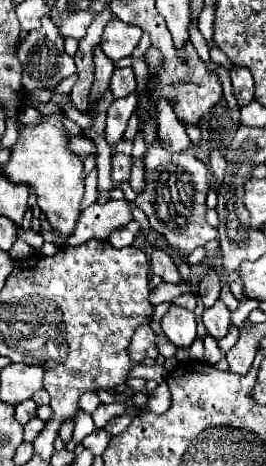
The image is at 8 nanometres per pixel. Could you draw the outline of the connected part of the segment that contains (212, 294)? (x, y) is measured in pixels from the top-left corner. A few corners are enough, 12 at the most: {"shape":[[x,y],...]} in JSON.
{"shape":[[216,268],[200,280],[202,304],[212,306],[220,298]]}

